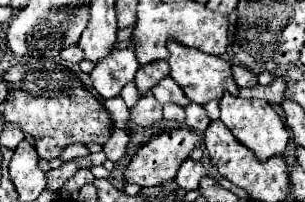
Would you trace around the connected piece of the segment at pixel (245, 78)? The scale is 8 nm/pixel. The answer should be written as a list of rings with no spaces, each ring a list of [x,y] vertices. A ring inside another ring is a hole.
[[[232,66],[232,74],[234,74],[234,80],[236,84],[242,88],[242,86],[256,86],[256,74],[244,66]]]

